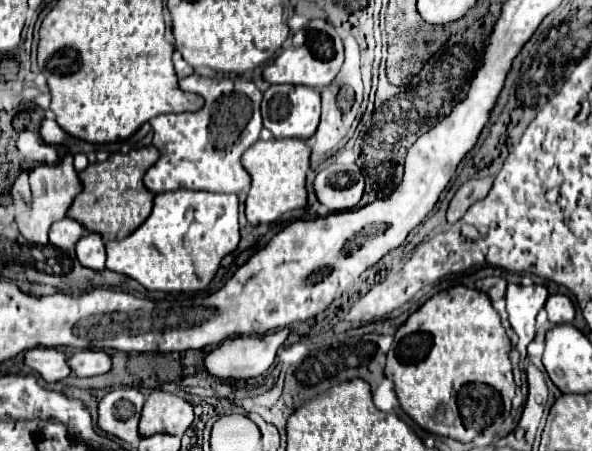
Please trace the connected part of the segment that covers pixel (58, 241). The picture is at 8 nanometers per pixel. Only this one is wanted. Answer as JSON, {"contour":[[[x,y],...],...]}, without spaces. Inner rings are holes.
{"contour":[[[63,218],[51,226],[49,242],[61,250],[71,250],[77,244],[77,240],[83,236],[83,232],[85,228],[77,220]]]}

